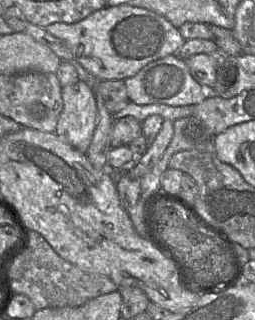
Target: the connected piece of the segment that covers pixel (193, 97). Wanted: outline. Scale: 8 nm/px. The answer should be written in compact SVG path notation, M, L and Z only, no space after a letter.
M178 54L168 55L147 64L134 76L125 79L124 84L130 102L137 105L189 106L199 104L211 95L209 88L204 88L192 77L185 59Z

